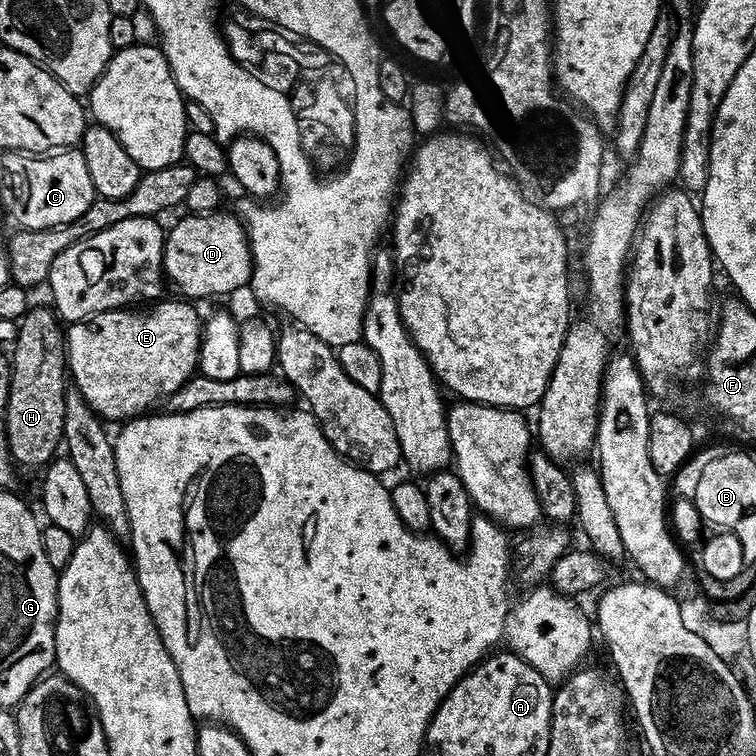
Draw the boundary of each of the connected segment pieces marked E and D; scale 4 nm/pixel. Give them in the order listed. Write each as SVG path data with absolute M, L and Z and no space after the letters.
M160 298L155 301L145 312L132 312L136 310L113 310L110 312L99 312L93 316L87 316L85 320L78 320L69 323L66 328L66 355L67 355L67 371L70 373L71 383L82 394L82 398L96 412L96 415L105 422L111 420L120 420L119 422L127 422L141 414L147 413L156 403L167 401L170 394L174 394L174 390L178 390L178 386L182 386L197 371L200 362L200 337L202 335L202 316L195 312L193 305L187 299L175 298L176 300L164 300Z
M225 210L208 212L205 216L184 214L164 238L164 276L180 287L179 295L189 301L207 296L228 296L239 288L247 289L252 278L252 251L239 215Z

